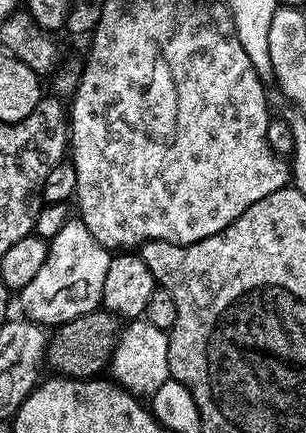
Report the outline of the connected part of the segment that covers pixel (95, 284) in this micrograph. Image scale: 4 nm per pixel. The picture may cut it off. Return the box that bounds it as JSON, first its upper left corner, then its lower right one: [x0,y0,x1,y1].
[19,215,111,327]

